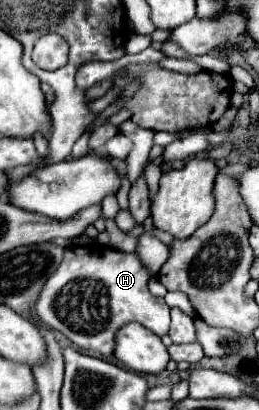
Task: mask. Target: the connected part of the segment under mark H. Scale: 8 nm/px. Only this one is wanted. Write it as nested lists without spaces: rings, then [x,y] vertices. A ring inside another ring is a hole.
[[[103,245],[89,247],[67,247],[65,257],[53,277],[45,283],[41,297],[37,299],[35,313],[43,325],[49,329],[61,331],[77,349],[89,351],[93,355],[111,357],[115,351],[115,333],[127,323],[139,323],[145,329],[153,331],[157,337],[163,337],[169,331],[169,307],[163,299],[153,297],[147,289],[147,281],[151,279],[149,269],[143,265],[139,255],[115,251]]]

